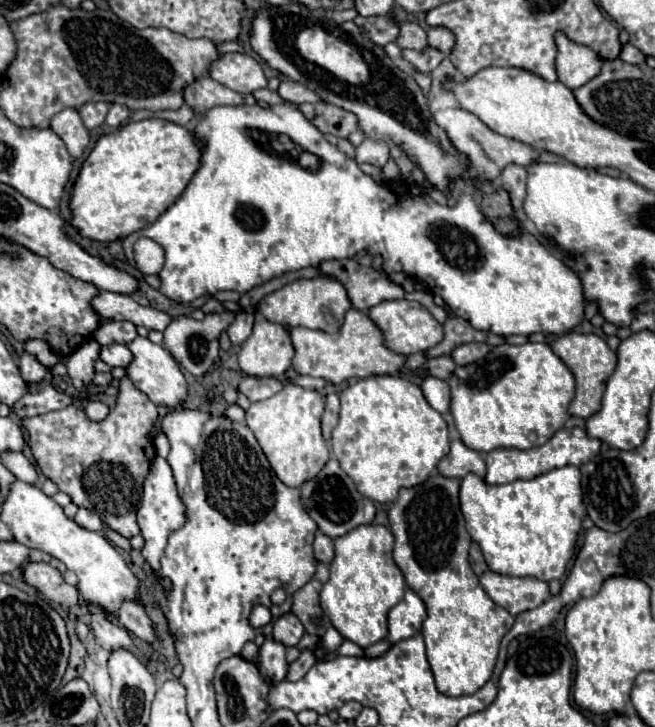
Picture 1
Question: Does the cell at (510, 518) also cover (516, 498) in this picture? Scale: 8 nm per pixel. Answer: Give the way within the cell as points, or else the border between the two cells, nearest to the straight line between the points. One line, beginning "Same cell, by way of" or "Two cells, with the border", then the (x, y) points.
Same cell, by way of (512, 508)

